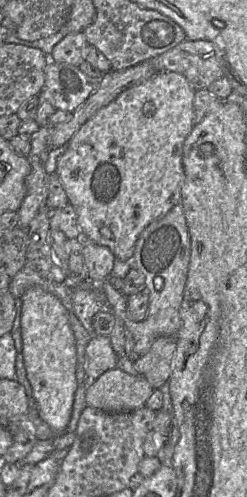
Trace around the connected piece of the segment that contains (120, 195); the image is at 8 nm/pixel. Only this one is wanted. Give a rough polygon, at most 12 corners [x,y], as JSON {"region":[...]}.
{"region":[[158,72],[56,173],[82,239],[131,262],[181,203],[195,92]]}

